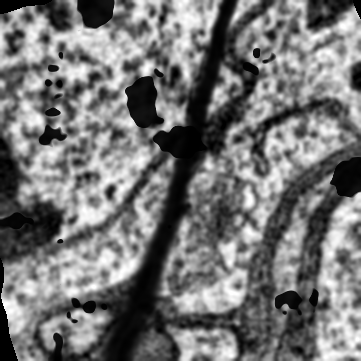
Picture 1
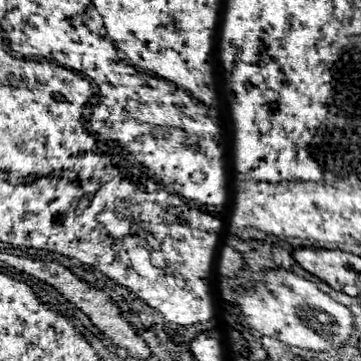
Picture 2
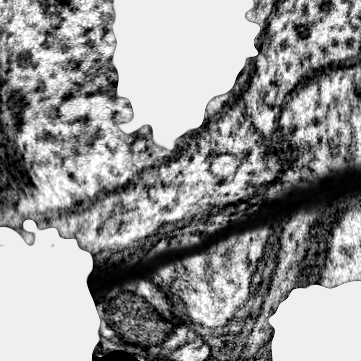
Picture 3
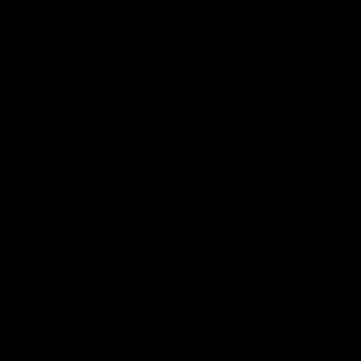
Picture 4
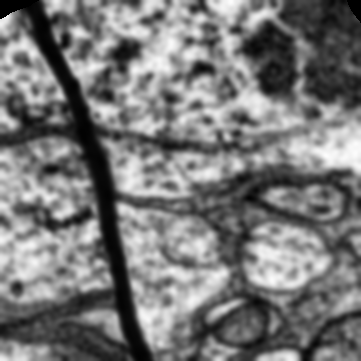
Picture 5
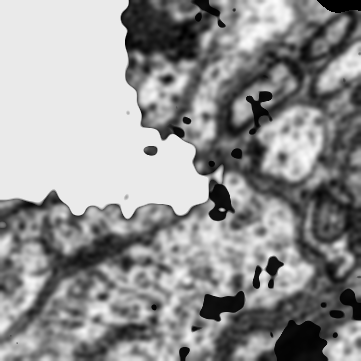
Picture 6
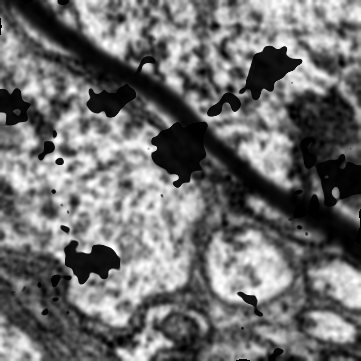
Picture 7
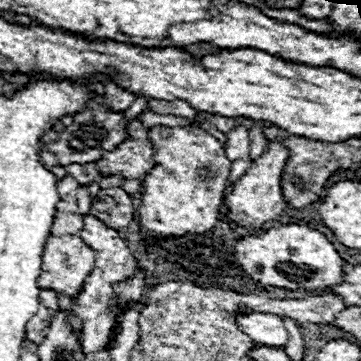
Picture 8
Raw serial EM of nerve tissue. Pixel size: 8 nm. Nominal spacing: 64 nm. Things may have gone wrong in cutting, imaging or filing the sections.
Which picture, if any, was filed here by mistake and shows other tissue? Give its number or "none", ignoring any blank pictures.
8

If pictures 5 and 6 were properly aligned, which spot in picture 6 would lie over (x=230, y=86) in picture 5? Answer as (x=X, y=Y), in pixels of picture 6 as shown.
(x=133, y=71)

